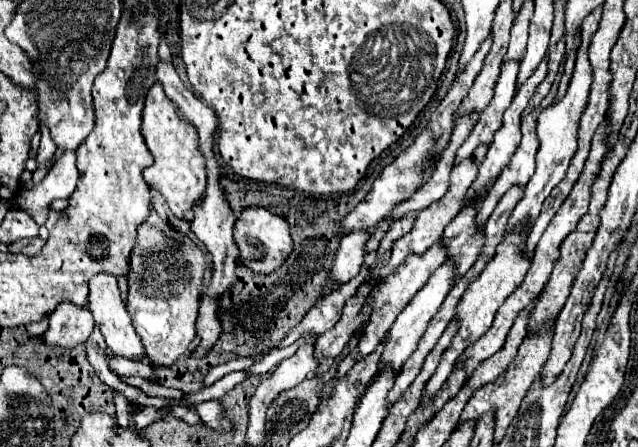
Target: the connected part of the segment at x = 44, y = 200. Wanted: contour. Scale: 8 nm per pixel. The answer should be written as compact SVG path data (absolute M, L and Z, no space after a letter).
M64 152L40 184L32 190L18 192L18 196L14 196L14 202L18 204L18 208L28 212L38 224L44 224L48 204L56 198L70 198L70 194L76 188L76 180L76 156L74 152Z

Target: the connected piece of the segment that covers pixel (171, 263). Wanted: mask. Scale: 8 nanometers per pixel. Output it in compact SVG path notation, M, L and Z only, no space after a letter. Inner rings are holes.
M150 208L148 220L138 228L136 248L132 248L130 272L126 278L128 312L142 338L146 356L154 366L170 366L176 358L190 352L190 344L196 336L196 308L200 306L206 268L206 254L184 232L172 228Z

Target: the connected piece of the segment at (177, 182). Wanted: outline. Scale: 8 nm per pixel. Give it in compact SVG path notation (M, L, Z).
M154 84L146 94L146 106L142 114L142 136L154 156L154 164L144 168L142 172L146 184L158 190L166 198L170 210L178 218L184 218L186 210L192 210L194 204L204 194L204 186L206 186L204 158L196 150L198 146L196 130L186 120L180 120L176 112L176 104L172 104L172 100L164 96L164 90L160 88L160 84Z

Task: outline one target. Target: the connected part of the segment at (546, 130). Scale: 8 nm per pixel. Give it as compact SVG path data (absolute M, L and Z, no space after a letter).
M596 8L594 12L590 12L584 22L582 22L582 30L580 30L580 48L578 48L578 56L576 56L576 66L574 66L574 74L572 74L572 80L570 80L570 86L568 86L568 92L566 96L548 106L546 110L540 112L538 116L538 126L536 126L536 134L538 134L538 140L540 140L540 148L538 148L538 154L536 154L536 172L534 176L530 178L530 182L526 184L524 188L524 196L520 200L520 204L516 204L512 216L508 218L508 224L506 224L506 236L520 230L520 238L524 240L526 232L530 232L532 224L536 222L536 216L540 214L540 208L542 208L542 202L546 200L546 196L552 192L552 188L564 178L566 174L566 168L576 152L576 132L578 132L578 120L580 120L580 114L582 110L586 108L586 100L588 100L588 90L590 90L590 82L592 82L592 76L590 76L590 62L588 62L588 44L590 44L590 38L598 26L598 20L600 20L600 8Z

